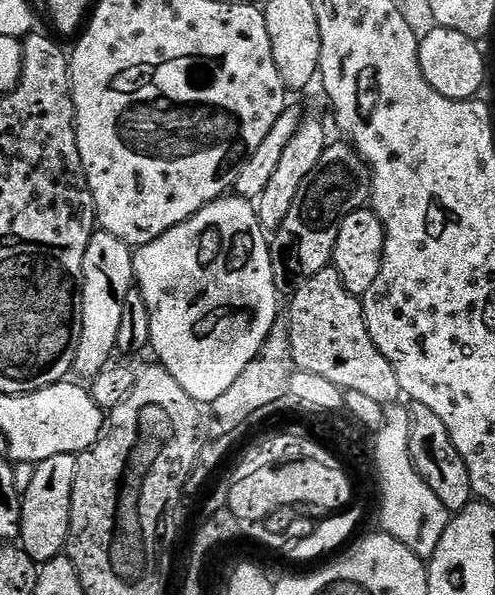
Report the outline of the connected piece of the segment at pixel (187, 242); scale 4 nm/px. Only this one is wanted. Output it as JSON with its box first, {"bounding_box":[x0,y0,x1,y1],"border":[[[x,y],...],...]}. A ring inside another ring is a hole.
{"bounding_box":[132,194,278,406],"border":[[[224,194],[219,200],[211,200],[205,208],[195,212],[186,222],[166,230],[166,234],[162,234],[158,238],[154,238],[154,242],[141,244],[135,249],[132,258],[132,274],[135,287],[143,298],[148,311],[150,352],[160,359],[157,360],[159,367],[166,369],[174,378],[174,382],[178,382],[178,386],[182,386],[182,390],[186,390],[186,394],[190,394],[190,398],[196,401],[197,405],[206,406],[210,402],[214,402],[214,398],[226,394],[226,390],[230,390],[230,385],[236,381],[238,374],[242,374],[242,370],[246,370],[246,366],[250,366],[250,362],[254,362],[254,358],[262,350],[264,343],[268,341],[269,334],[277,327],[276,299],[278,299],[278,293],[272,277],[268,244],[260,241],[260,235],[262,235],[262,229],[259,220],[256,219],[253,201],[243,200],[242,197],[235,194],[229,194],[229,196]]]}

